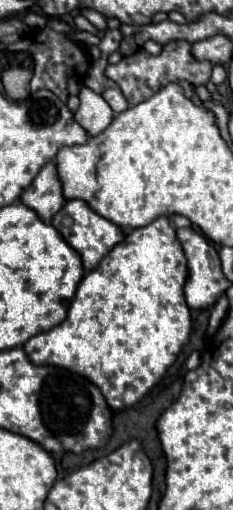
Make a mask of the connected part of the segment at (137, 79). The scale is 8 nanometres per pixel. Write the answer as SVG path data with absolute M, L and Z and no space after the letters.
M177 40L177 42L169 42L167 46L163 46L163 52L159 56L151 56L145 50L137 50L135 54L125 56L119 64L107 66L105 76L109 80L113 80L121 88L127 102L131 106L135 106L135 104L147 100L151 94L155 94L157 90L161 90L169 82L187 80L193 86L207 84L209 76L211 76L211 64L209 62L197 62L191 54L191 44L185 40Z

